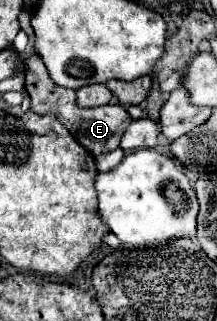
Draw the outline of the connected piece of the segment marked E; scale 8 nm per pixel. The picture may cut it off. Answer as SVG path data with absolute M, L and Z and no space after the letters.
M32 56L30 60L26 60L26 92L32 100L30 110L34 110L36 114L54 114L74 134L74 138L78 138L78 142L86 146L86 150L90 150L94 156L116 150L120 146L120 138L124 130L132 122L130 114L120 104L106 104L98 108L78 108L74 90L54 84L50 80L50 74L44 62L38 56Z

